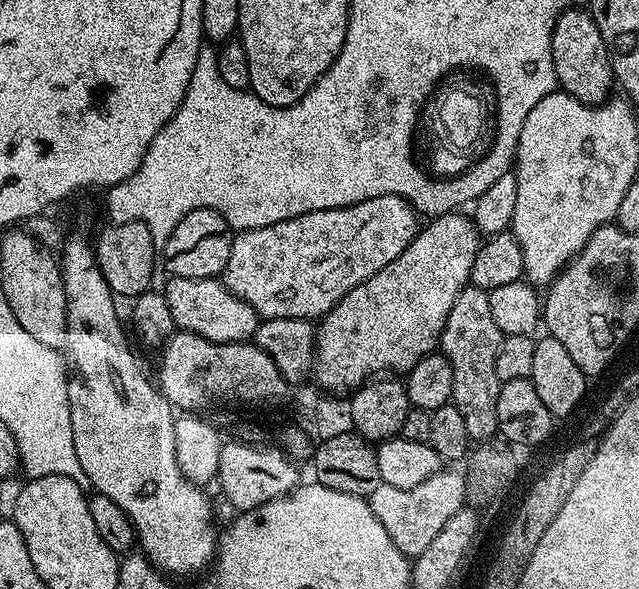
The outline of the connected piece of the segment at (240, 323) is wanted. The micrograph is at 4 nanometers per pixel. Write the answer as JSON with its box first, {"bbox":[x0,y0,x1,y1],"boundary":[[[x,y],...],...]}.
{"bbox":[162,276,261,344],"boundary":[[[172,276],[169,281],[162,291],[179,331],[198,334],[198,338],[206,338],[215,344],[247,344],[255,337],[261,317],[219,279]]]}

